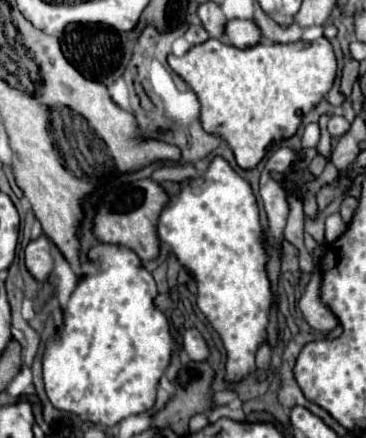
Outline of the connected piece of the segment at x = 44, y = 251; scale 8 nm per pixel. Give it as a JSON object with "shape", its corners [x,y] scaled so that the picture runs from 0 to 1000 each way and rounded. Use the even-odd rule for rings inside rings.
{"shape":[[[123,537],[101,541],[68,564],[68,610],[101,642],[123,642],[145,619],[145,587],[134,578],[134,546]]]}

